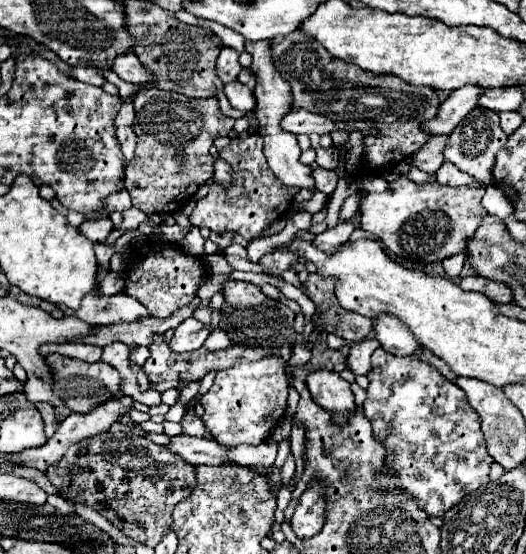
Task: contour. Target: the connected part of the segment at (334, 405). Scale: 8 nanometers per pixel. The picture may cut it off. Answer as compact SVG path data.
M314 370L306 376L306 386L318 402L318 406L328 408L334 414L336 422L346 422L346 416L354 404L354 394L350 390L350 384L340 378L334 370Z

